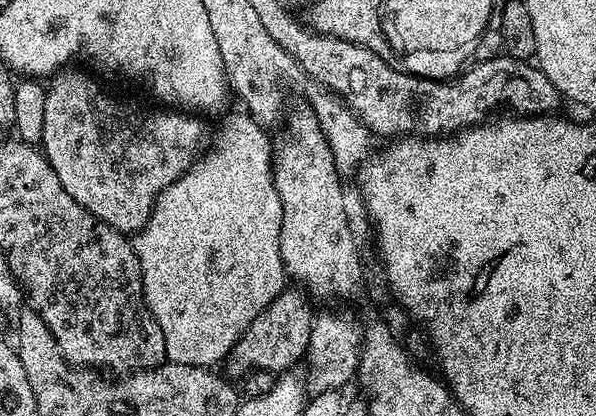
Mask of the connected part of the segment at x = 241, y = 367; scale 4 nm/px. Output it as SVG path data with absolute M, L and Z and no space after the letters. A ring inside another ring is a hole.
M285 289L252 321L246 333L234 344L232 356L225 362L224 369L231 378L241 378L255 369L281 375L295 368L297 361L305 358L311 339L314 311L305 292Z

